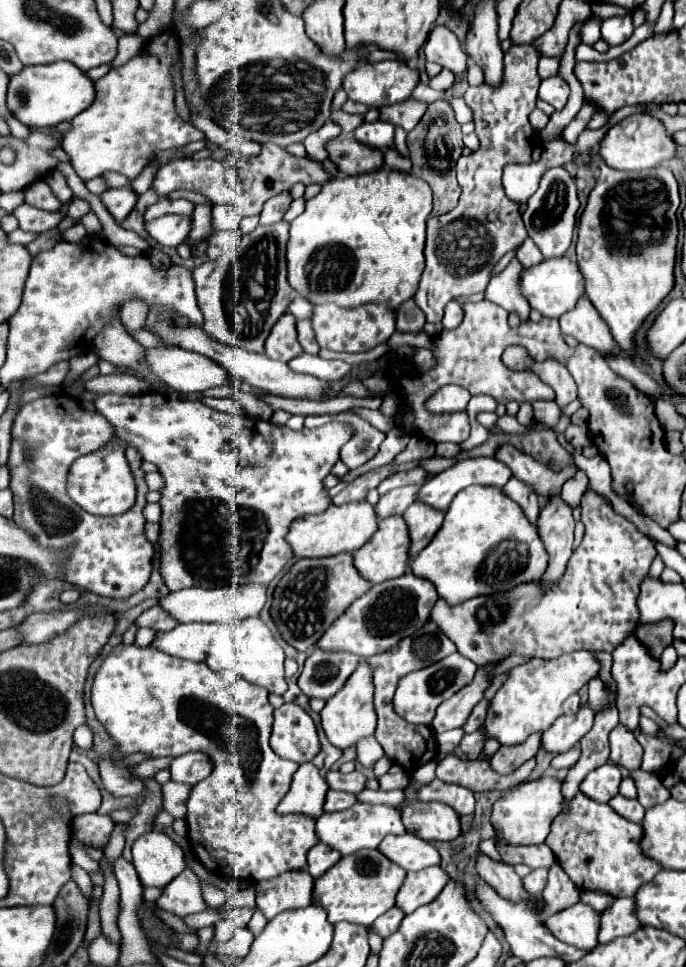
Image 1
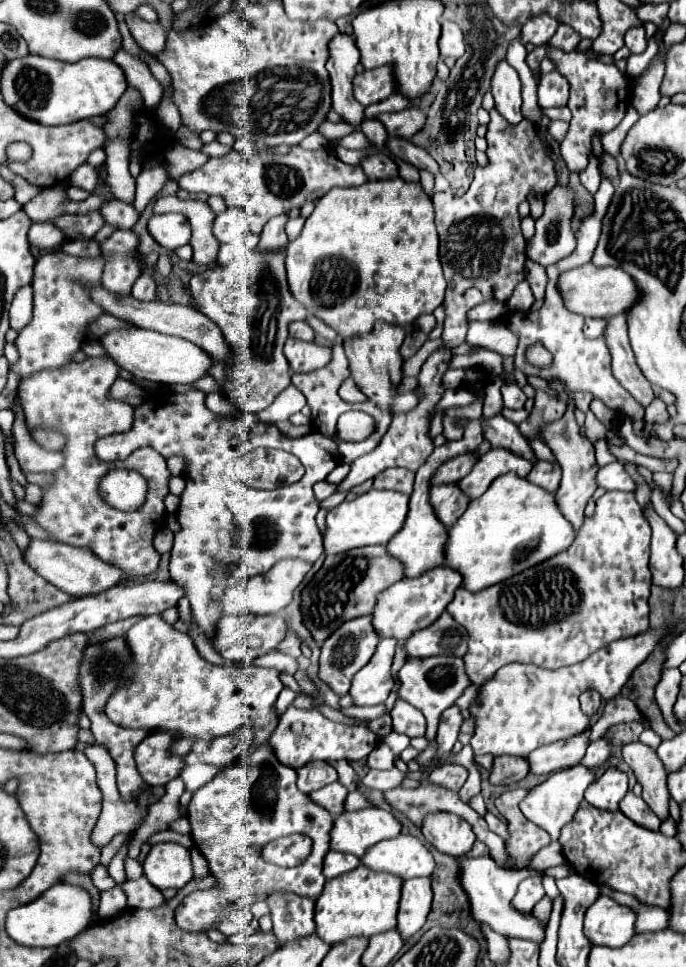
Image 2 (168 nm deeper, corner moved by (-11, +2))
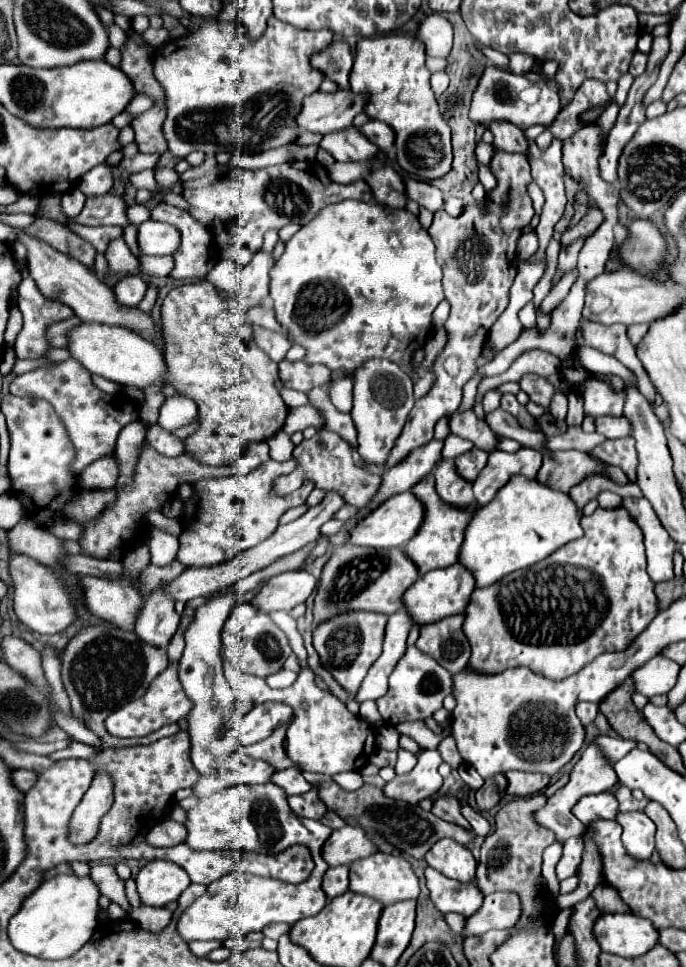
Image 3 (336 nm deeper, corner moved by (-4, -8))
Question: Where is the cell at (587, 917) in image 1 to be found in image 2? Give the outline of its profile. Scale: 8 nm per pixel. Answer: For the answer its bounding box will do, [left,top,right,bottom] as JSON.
[584,896,636,948]

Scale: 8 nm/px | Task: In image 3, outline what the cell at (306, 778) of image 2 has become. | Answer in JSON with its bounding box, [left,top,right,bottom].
[273,768,313,796]

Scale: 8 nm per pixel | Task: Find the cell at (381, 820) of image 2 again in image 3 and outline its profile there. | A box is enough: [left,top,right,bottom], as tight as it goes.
[323,824,377,866]

